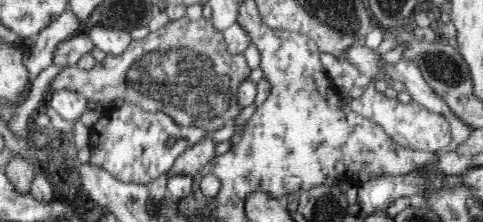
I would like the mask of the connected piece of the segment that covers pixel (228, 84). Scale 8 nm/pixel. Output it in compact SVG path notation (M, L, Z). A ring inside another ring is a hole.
M183 16L178 20L167 20L167 25L163 25L162 28L156 29L154 32L147 33L147 36L138 40L131 40L131 43L127 46L127 49L116 56L107 56L102 61L96 62L91 69L81 69L78 65L64 67L59 75L55 77L49 84L45 99L47 100L51 92L55 90L75 90L82 93L89 101L106 103L108 101L125 101L131 104L135 104L143 108L144 110L150 110L151 112L163 112L167 116L172 117L179 125L194 125L196 128L203 129L205 133L211 135L213 133L219 133L219 129L227 129L227 125L235 125L235 120L242 113L242 104L238 101L239 87L243 82L249 79L251 69L245 60L245 56L242 54L231 54L227 49L225 37L223 32L219 31L215 25L207 17L195 17L195 21L191 21L191 17Z

